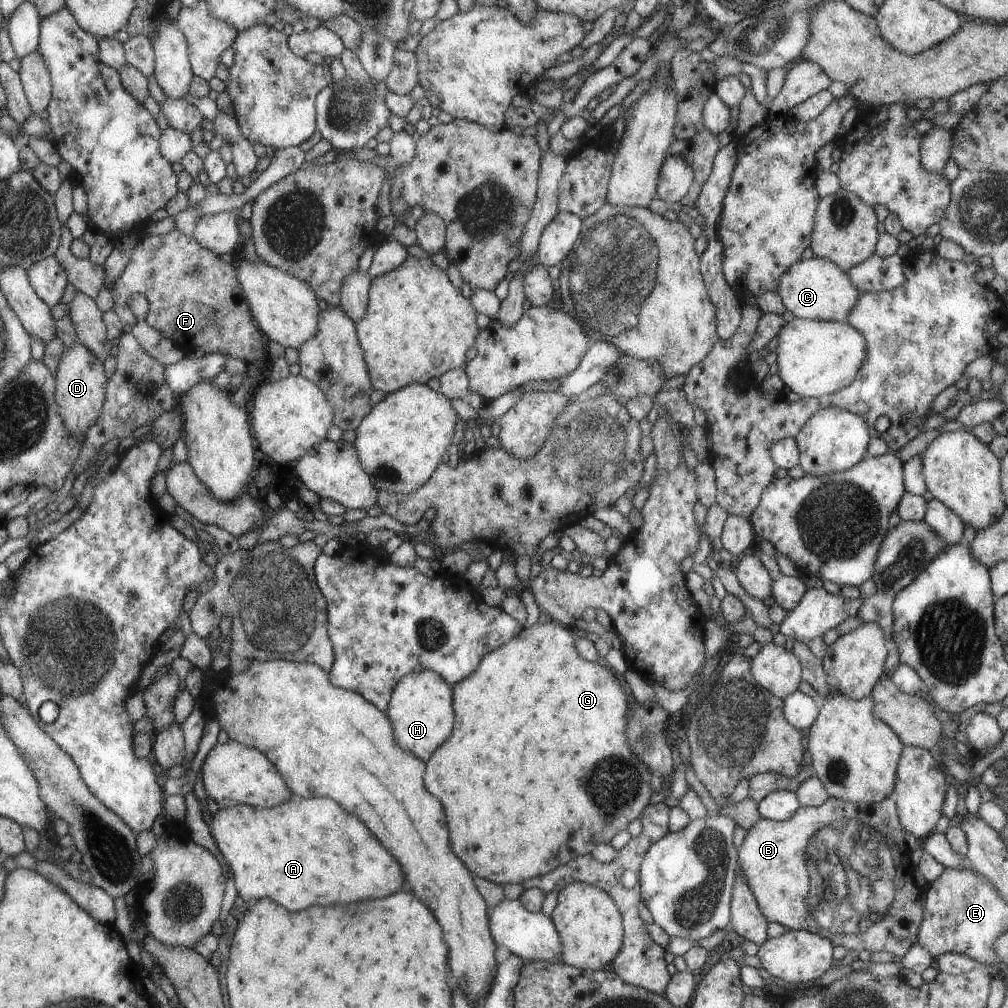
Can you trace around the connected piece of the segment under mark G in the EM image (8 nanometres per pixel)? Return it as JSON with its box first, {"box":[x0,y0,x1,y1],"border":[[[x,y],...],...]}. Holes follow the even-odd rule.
{"box":[423,620,652,887],"border":[[[549,620],[544,623],[533,623],[528,628],[522,628],[518,635],[515,635],[513,639],[509,639],[506,643],[501,644],[493,651],[483,655],[481,662],[475,667],[474,671],[471,671],[469,676],[460,680],[458,683],[452,685],[453,688],[453,708],[455,708],[455,732],[451,732],[451,740],[447,740],[447,744],[443,744],[443,748],[439,748],[439,752],[434,752],[427,761],[427,776],[423,776],[423,784],[427,784],[427,790],[433,794],[433,796],[439,796],[439,800],[443,800],[443,810],[447,812],[447,820],[451,820],[451,848],[455,848],[455,856],[459,856],[459,860],[463,860],[463,864],[467,864],[467,868],[471,868],[471,872],[475,872],[475,876],[483,878],[489,881],[492,886],[499,887],[505,882],[511,884],[523,884],[527,879],[531,877],[538,877],[545,875],[554,868],[562,866],[562,864],[569,863],[570,860],[578,858],[581,854],[591,854],[591,850],[597,846],[597,844],[603,844],[608,842],[621,830],[625,829],[625,826],[632,820],[635,820],[637,816],[645,810],[647,800],[651,796],[651,790],[649,790],[649,776],[652,776],[650,769],[646,767],[635,756],[634,750],[630,747],[630,743],[626,737],[626,726],[630,722],[630,718],[627,718],[627,694],[621,690],[619,682],[615,680],[615,676],[611,674],[612,670],[607,670],[607,667],[601,666],[601,661],[586,661],[583,660],[578,654],[575,654],[575,648],[573,648],[573,636],[571,632],[567,630],[565,625],[561,626],[561,623],[557,621]],[[575,838],[575,854],[569,856],[567,852],[571,852],[571,846],[569,846],[569,840]]]}

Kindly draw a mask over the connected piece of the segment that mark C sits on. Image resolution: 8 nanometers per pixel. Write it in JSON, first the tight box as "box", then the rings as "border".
{"box":[777,255,860,323],"border":[[[813,255],[807,260],[795,262],[778,280],[777,294],[786,310],[800,319],[816,321],[837,321],[845,323],[850,310],[858,302],[860,293],[851,284],[847,272],[843,272],[834,262]]]}

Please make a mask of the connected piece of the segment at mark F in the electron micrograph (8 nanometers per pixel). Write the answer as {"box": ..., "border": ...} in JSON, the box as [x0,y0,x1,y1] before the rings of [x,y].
{"box":[114,228,263,363],"border":[[[176,228],[160,235],[143,234],[137,239],[133,247],[130,263],[126,266],[121,278],[114,282],[115,312],[121,317],[124,324],[133,326],[137,321],[131,313],[129,298],[131,294],[143,294],[149,304],[145,322],[157,329],[163,336],[170,338],[174,345],[183,352],[192,351],[199,347],[204,354],[220,352],[227,358],[239,358],[245,363],[263,358],[263,342],[257,326],[253,326],[249,304],[239,284],[236,270],[231,264],[221,262],[219,254],[203,248],[192,235],[179,232]]]}

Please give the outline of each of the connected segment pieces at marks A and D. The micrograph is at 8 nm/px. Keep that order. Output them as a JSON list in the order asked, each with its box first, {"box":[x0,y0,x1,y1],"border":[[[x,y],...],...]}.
[{"box":[210,796,403,912],"border":[[[292,796],[274,807],[249,805],[221,806],[212,816],[210,834],[229,865],[237,894],[245,900],[269,898],[283,908],[297,912],[313,904],[345,904],[393,894],[403,884],[397,860],[371,836],[371,832],[353,816],[343,812],[327,798]]]},{"box":[55,342,109,438],"border":[[[78,342],[73,348],[65,351],[55,377],[56,401],[61,409],[66,429],[72,435],[83,434],[87,438],[88,430],[97,424],[106,403],[106,386],[109,378],[103,362],[90,349]]]}]

